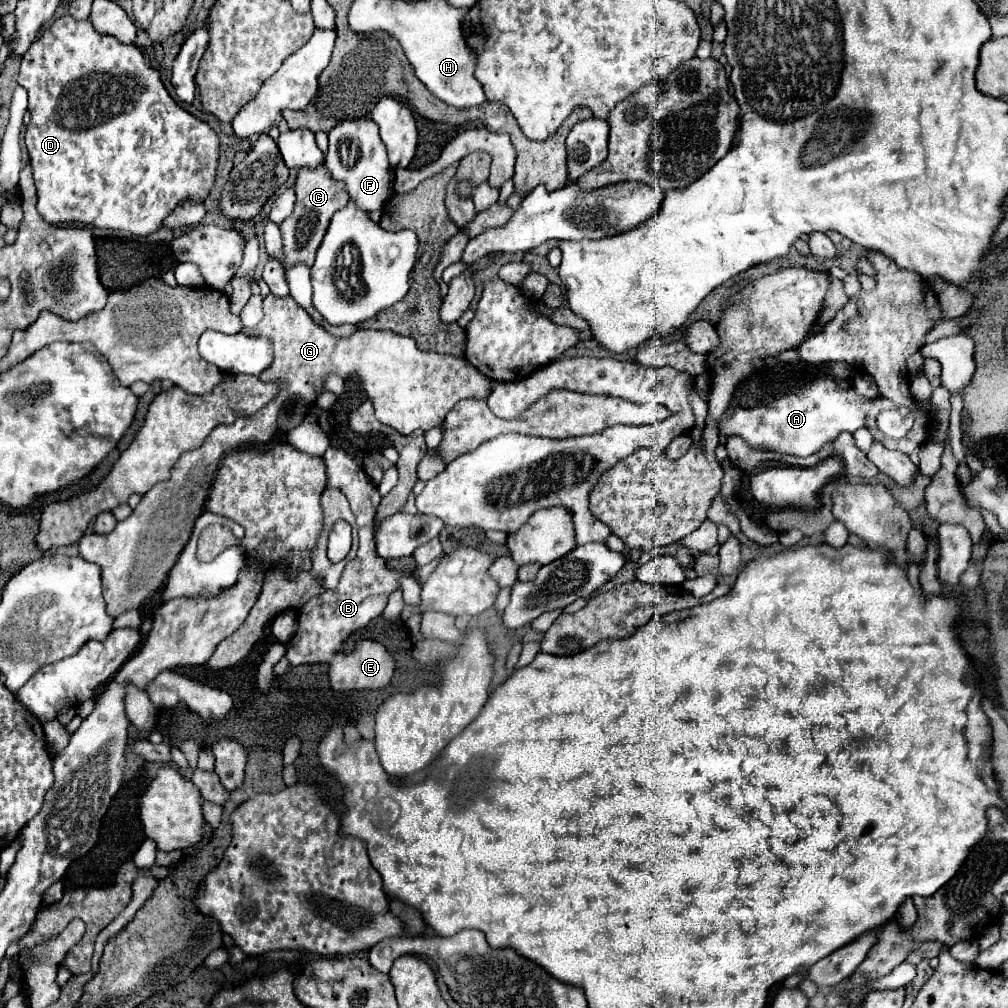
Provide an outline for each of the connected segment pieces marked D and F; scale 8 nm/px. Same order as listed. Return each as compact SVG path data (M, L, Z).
M72 16L58 18L38 42L30 46L30 50L24 54L20 62L20 76L18 84L28 90L28 110L32 114L30 124L26 128L26 148L34 170L36 180L36 192L38 192L38 212L40 216L50 224L92 224L98 228L112 228L112 230L126 230L138 236L150 236L152 232L160 230L166 216L170 216L176 206L180 206L184 200L196 200L204 202L216 182L216 168L220 158L220 138L218 134L202 120L194 118L186 110L182 110L168 94L160 80L160 72L150 68L144 62L142 52L134 44L122 44L112 36L98 34L88 20L74 20Z
M368 118L354 120L354 122L340 122L328 134L328 138L330 138L330 148L324 166L330 172L330 176L336 182L344 184L344 190L348 192L348 200L354 202L358 208L364 208L366 212L382 210L384 204L392 198L394 190L390 188L392 182L390 164L376 124Z

